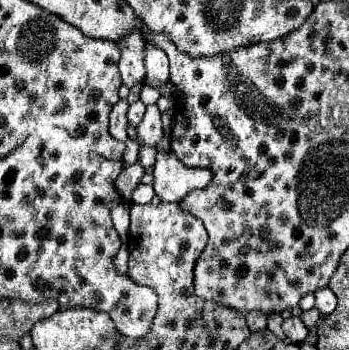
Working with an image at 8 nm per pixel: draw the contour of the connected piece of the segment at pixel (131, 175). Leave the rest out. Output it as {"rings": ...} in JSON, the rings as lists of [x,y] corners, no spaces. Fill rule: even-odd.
{"rings":[[[138,163],[124,167],[124,173],[118,175],[116,189],[118,189],[118,193],[124,197],[124,201],[130,201],[130,195],[132,195],[134,187],[138,185],[138,181],[140,181],[142,175],[144,175],[144,169],[142,169]]]}

